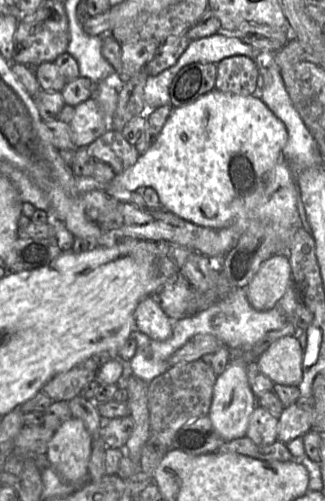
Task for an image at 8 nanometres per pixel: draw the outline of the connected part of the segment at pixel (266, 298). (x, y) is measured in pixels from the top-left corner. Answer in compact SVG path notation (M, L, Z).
M273 255L264 261L245 287L250 305L259 311L277 306L292 282L292 269L287 255Z

